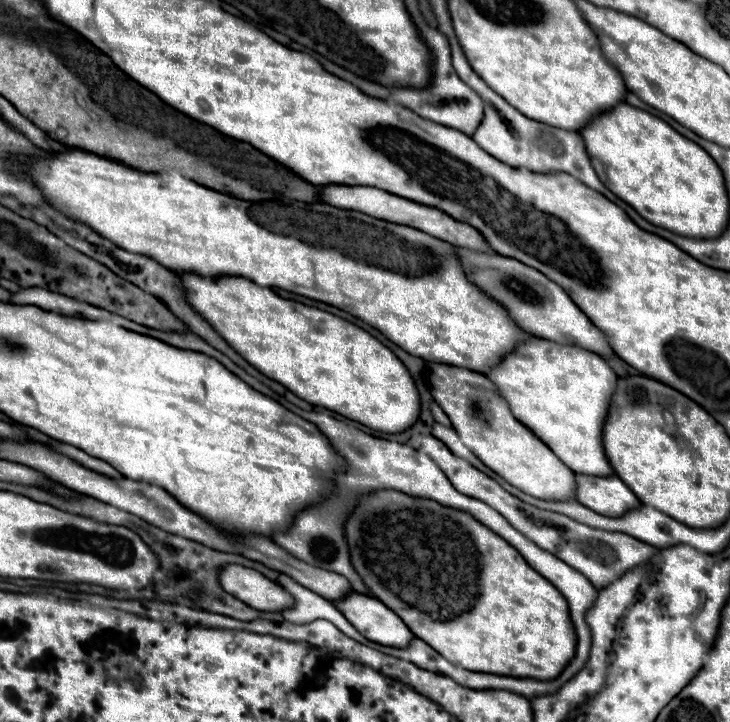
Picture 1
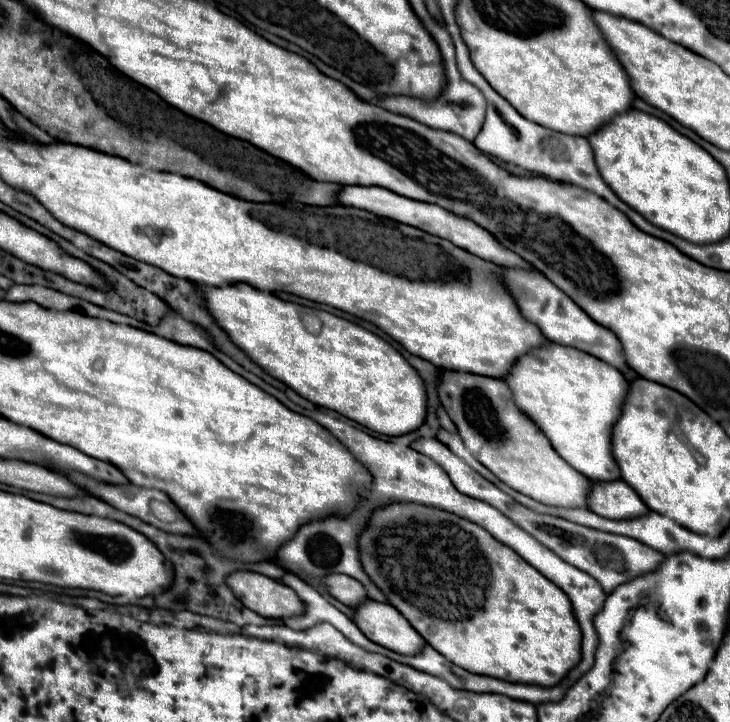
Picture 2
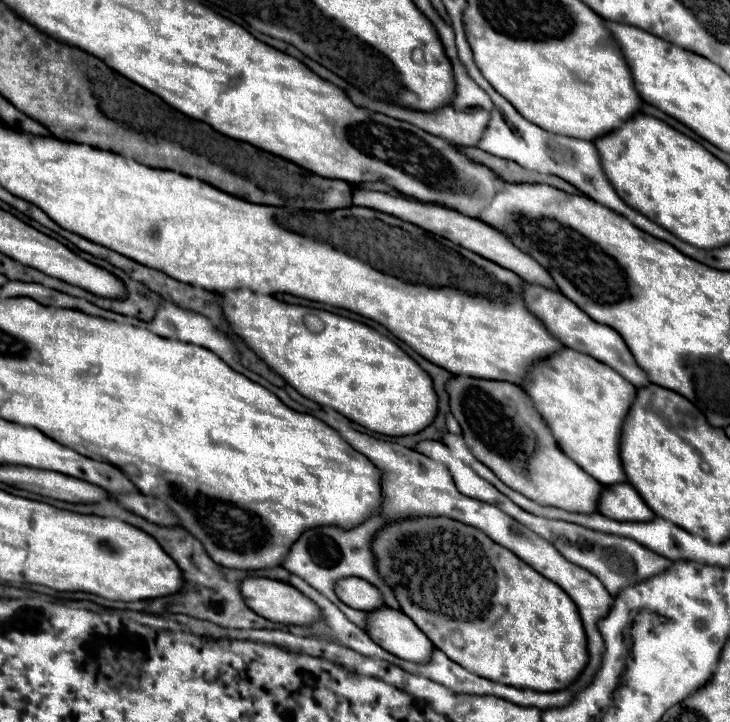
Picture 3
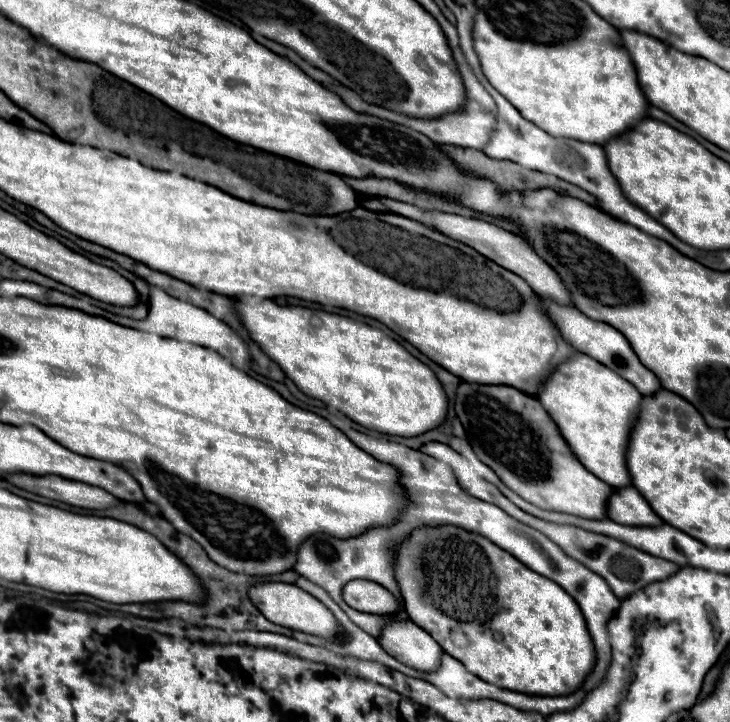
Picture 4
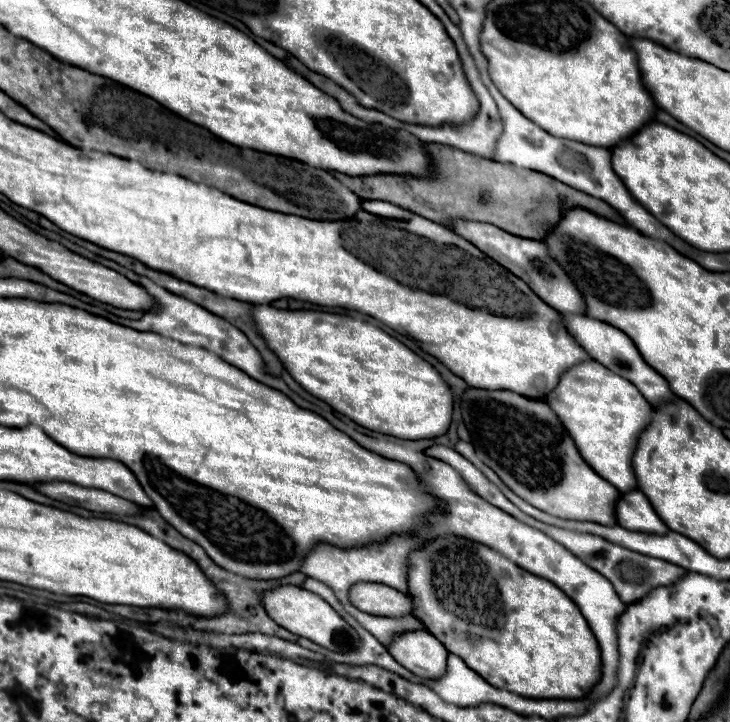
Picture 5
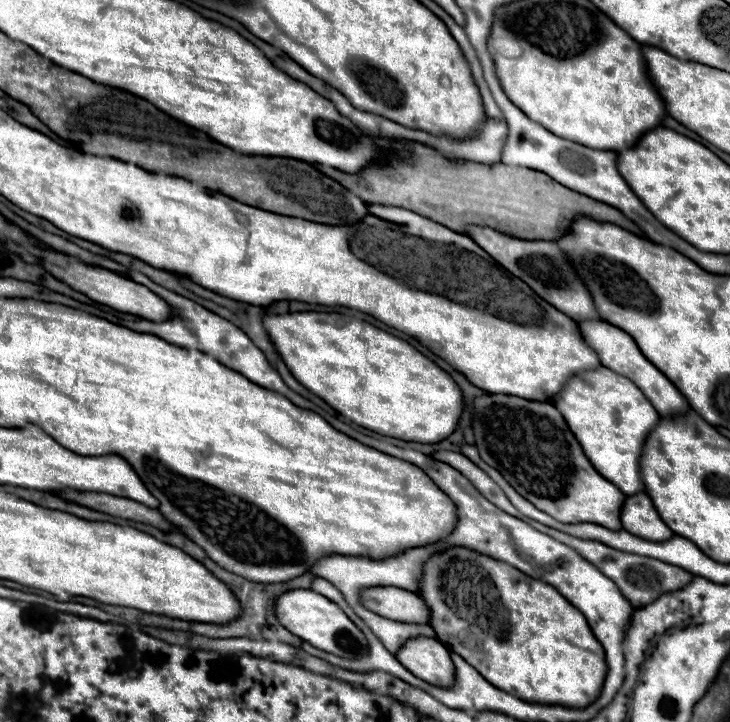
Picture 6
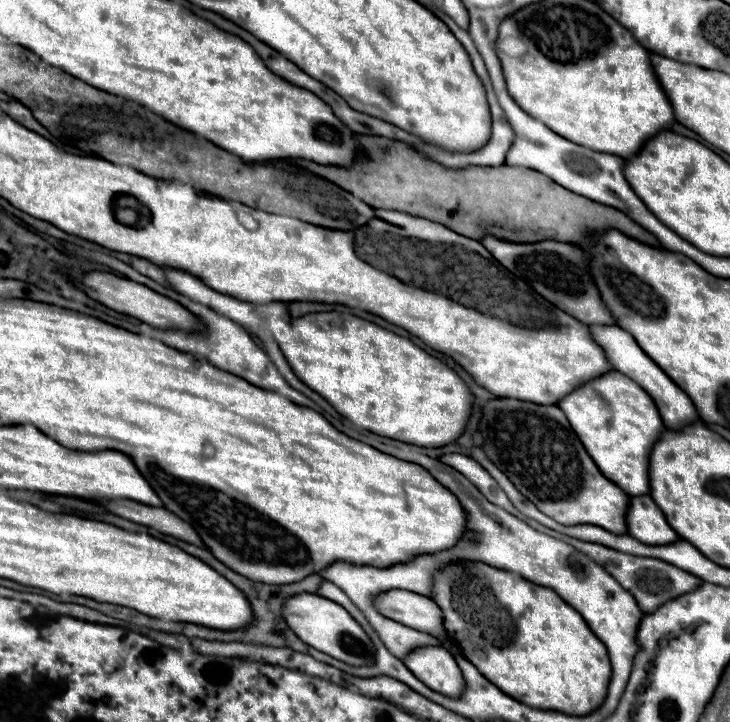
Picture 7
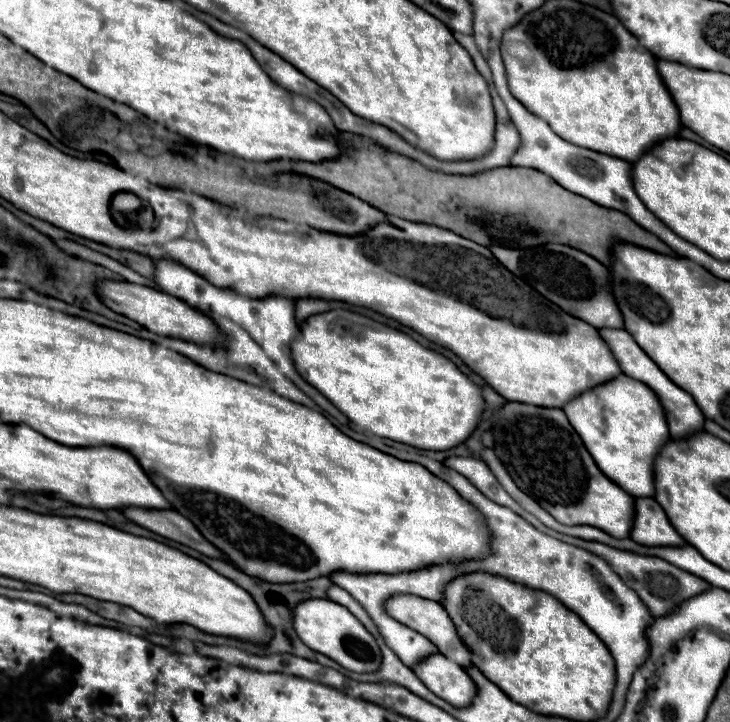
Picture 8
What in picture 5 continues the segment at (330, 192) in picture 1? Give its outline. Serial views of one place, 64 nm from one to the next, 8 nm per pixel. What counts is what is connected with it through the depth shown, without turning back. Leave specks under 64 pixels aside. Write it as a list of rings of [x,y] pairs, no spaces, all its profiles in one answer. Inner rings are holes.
[[[450,220],[448,224],[442,224],[444,228],[448,228],[450,232],[458,234],[460,238],[472,242],[476,248],[480,248],[486,256],[490,256],[492,260],[496,260],[500,266],[508,268],[510,272],[514,272],[518,278],[522,278],[526,284],[530,284],[530,288],[552,308],[556,308],[558,312],[572,312],[572,314],[584,314],[584,300],[580,296],[580,292],[574,288],[572,280],[568,280],[568,276],[564,276],[564,270],[548,256],[548,252],[544,252],[544,244],[536,242],[536,240],[520,240],[520,236],[512,236],[492,224],[484,224],[484,222],[472,222],[472,220]]]

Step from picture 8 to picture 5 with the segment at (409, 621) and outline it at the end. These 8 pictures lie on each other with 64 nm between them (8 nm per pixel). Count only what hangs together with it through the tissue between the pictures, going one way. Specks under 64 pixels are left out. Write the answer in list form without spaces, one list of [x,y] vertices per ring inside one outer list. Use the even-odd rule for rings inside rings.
[[[360,582],[354,584],[348,592],[350,602],[368,614],[376,616],[404,616],[412,614],[412,604],[406,594],[400,594],[384,584],[372,584],[372,582]]]

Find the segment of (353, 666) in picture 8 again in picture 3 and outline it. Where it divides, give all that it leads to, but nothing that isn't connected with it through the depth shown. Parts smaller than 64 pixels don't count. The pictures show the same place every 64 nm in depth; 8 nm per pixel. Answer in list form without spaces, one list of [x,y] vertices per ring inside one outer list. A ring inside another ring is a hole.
[[[258,576],[244,578],[240,582],[240,592],[248,608],[274,622],[310,624],[320,616],[318,606],[312,600],[278,580]]]

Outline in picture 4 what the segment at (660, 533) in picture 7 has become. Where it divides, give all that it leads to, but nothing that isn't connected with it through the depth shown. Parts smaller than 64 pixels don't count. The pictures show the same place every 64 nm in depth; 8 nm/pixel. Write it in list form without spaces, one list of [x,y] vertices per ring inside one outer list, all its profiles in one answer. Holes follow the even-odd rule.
[[[634,486],[614,488],[614,492],[610,494],[606,502],[606,512],[610,520],[616,520],[618,524],[628,524],[628,526],[644,526],[644,524],[662,522]]]

